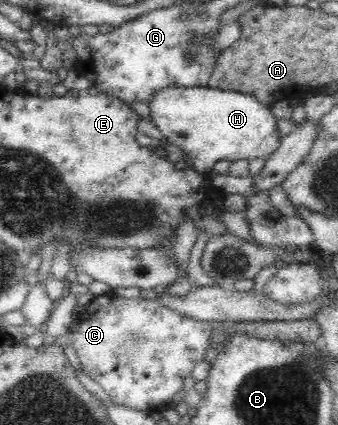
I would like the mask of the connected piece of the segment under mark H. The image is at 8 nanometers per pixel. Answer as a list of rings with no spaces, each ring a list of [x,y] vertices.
[[[167,87],[149,101],[151,120],[174,151],[186,155],[197,172],[209,172],[214,163],[270,158],[279,148],[277,121],[270,105],[253,95],[213,87]]]

